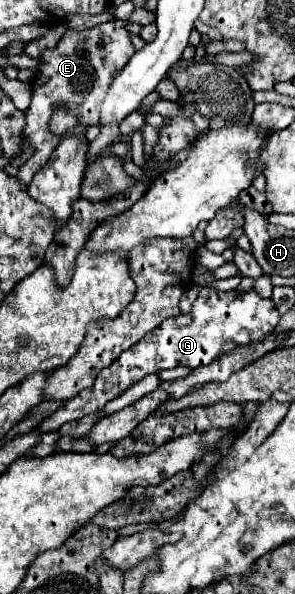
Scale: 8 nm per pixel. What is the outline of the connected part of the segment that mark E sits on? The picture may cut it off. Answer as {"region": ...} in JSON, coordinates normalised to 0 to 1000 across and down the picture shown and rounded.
{"region":[[[407,34],[319,44],[312,51],[292,51],[292,54],[231,51],[190,81],[176,84],[163,81],[142,91],[149,108],[129,118],[129,128],[108,135],[115,152],[108,152],[102,182],[88,189],[88,215],[81,215],[81,232],[95,232],[95,239],[122,249],[122,259],[68,283],[54,296],[61,303],[95,310],[102,300],[122,293],[122,286],[136,286],[163,273],[169,259],[203,239],[203,229],[183,229],[163,219],[163,205],[183,178],[217,178],[264,192],[271,212],[251,215],[244,226],[278,232],[292,212],[339,205],[339,178],[353,172],[353,162],[386,128],[427,111],[447,91],[454,91],[454,77],[441,71],[441,57],[420,47],[420,37]]]}

